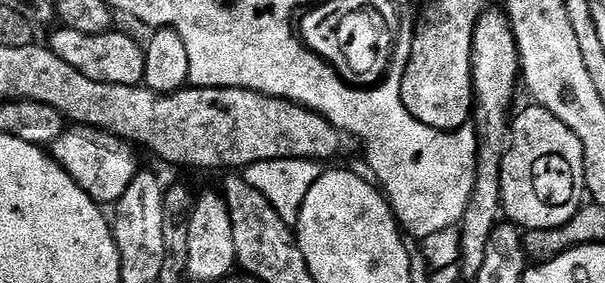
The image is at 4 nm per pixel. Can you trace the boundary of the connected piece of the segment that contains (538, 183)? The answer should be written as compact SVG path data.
M531 107L517 111L511 121L510 143L500 171L503 215L524 230L562 226L586 200L582 142L550 110Z

